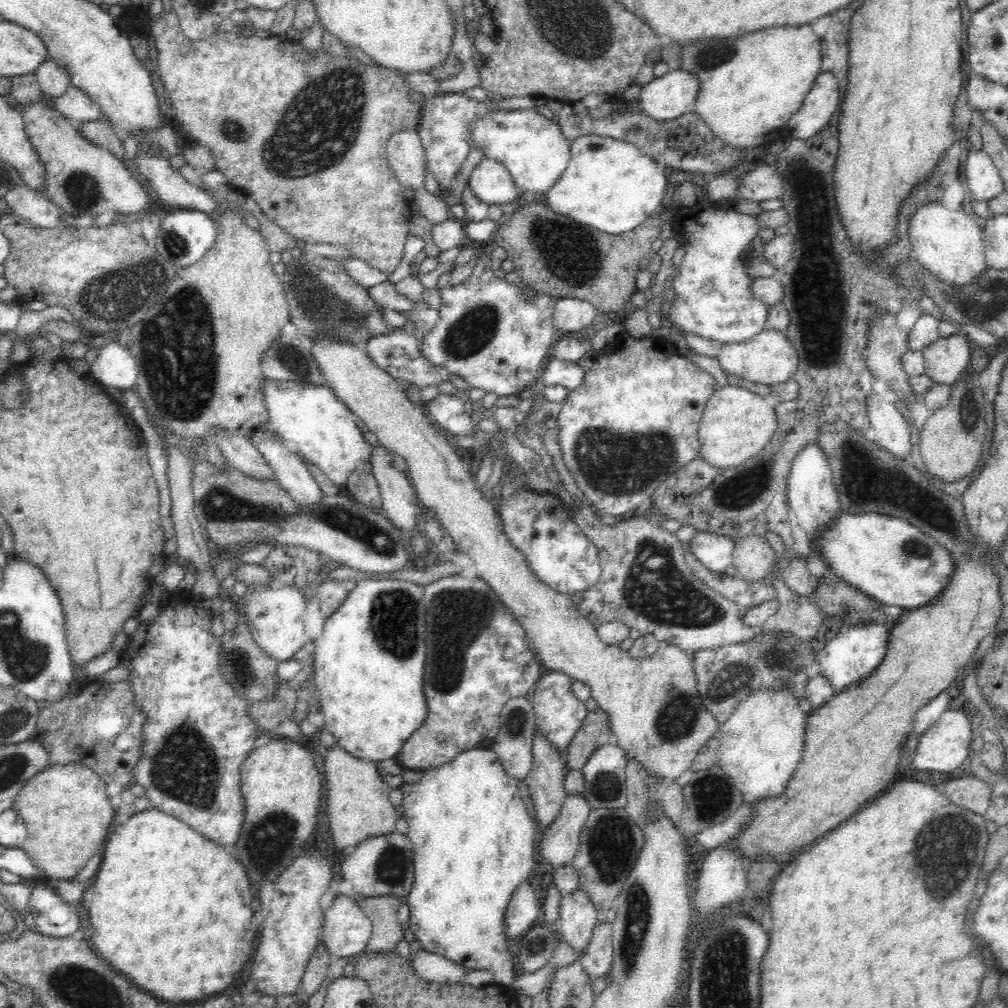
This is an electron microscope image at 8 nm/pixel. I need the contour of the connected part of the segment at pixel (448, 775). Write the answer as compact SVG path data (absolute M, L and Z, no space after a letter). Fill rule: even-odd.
M469 749L460 752L456 757L452 758L449 762L443 763L434 770L428 770L423 772L419 781L414 784L401 784L399 789L403 794L403 800L401 806L404 807L406 814L404 818L409 826L407 837L413 846L414 851L414 873L415 880L414 886L408 893L408 900L406 900L409 906L409 928L414 932L415 939L420 942L424 951L431 952L432 954L441 954L444 958L449 958L466 968L471 970L492 970L494 974L495 984L509 985L516 979L512 972L512 964L515 960L512 960L512 955L508 953L508 943L506 943L506 937L504 937L504 910L510 902L510 897L514 894L514 891L520 884L530 879L533 874L533 869L536 865L536 842L539 833L539 825L535 820L528 815L526 806L521 800L521 793L517 787L518 782L510 777L500 763L500 760L496 753L491 749Z

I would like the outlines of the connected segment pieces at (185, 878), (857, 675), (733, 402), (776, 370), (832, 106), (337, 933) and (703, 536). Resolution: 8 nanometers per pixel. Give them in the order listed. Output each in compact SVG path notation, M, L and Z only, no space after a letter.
M152 808L137 813L126 824L120 824L110 832L108 842L106 842L106 850L104 850L104 860L102 860L100 870L96 874L96 880L92 884L92 902L86 906L86 912L88 912L86 932L87 937L92 940L94 950L112 967L124 972L134 986L138 986L138 989L150 992L158 1000L171 1006L194 1003L194 1000L204 1001L210 997L210 994L222 992L230 984L234 972L238 968L242 968L244 962L250 958L250 952L252 952L252 946L254 946L252 942L256 938L254 930L250 928L250 920L252 920L252 914L254 914L250 904L252 904L252 896L250 896L250 884L248 884L246 872L232 858L232 854L228 854L224 850L224 846L220 846L220 844L205 836L196 834L192 827L178 818Z
M874 621L852 624L842 629L833 638L828 639L822 650L816 654L816 662L821 673L828 679L835 692L848 688L852 682L866 678L884 658L888 646L888 630Z
M729 383L722 385L721 388L717 388L710 400L708 400L701 421L699 422L696 435L701 444L699 450L700 457L708 464L719 469L740 466L740 464L746 462L751 456L758 454L770 442L770 439L776 432L777 424L778 421L773 400L763 398L737 385L734 386Z
M773 329L762 330L759 334L744 342L726 342L722 344L717 359L721 368L728 374L745 378L750 382L771 384L786 382L798 368L798 357L783 332Z
M828 70L816 76L802 106L788 119L793 138L812 138L822 130L840 106L838 79Z
M338 895L334 898L330 907L323 910L323 928L319 933L319 941L322 941L328 952L335 958L348 958L359 954L364 950L372 934L372 923L363 913L360 905L352 896Z
M700 532L690 542L690 554L706 569L724 573L732 565L735 542L724 536Z

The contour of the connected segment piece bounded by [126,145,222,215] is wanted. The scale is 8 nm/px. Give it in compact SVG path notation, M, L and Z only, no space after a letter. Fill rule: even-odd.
M140 145L134 158L131 162L126 161L127 164L135 171L144 174L152 185L153 190L158 192L160 200L163 200L163 206L171 206L178 204L178 206L184 206L188 209L196 209L200 212L212 215L216 212L219 205L222 205L217 197L213 195L208 189L203 186L191 184L186 181L184 177L180 174L178 168L172 167L168 159L160 157L158 152L154 152L152 149L148 149L148 146Z

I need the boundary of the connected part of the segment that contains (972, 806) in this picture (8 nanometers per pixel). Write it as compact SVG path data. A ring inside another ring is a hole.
M969 772L962 778L954 778L944 784L945 794L954 805L966 808L972 813L986 816L990 804L994 786L988 780L982 780Z

